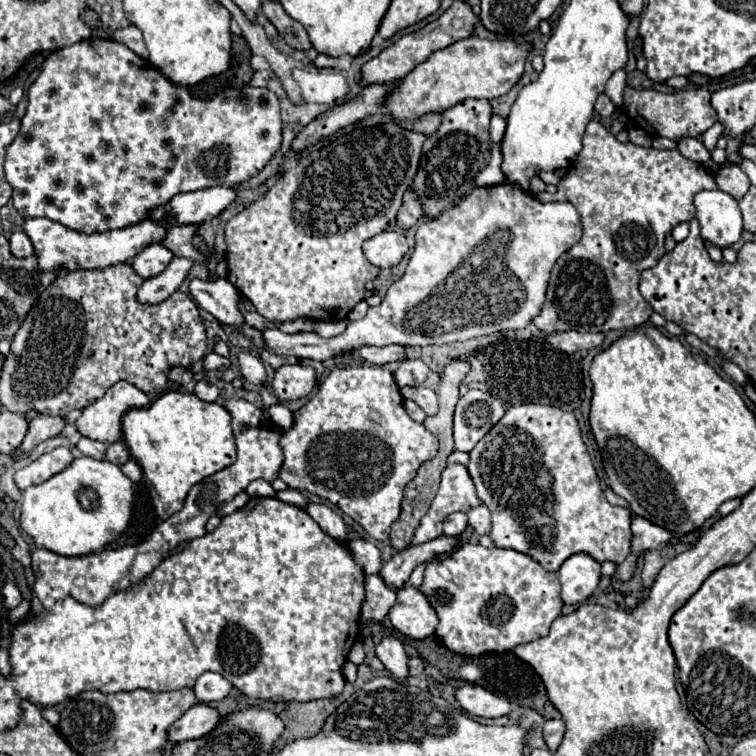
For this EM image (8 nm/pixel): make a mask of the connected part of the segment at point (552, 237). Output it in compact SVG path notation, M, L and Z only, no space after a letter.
M510 184L474 188L458 206L418 226L416 246L404 276L388 288L384 300L378 306L370 308L362 320L350 322L348 328L334 338L322 338L318 334L284 334L278 328L266 328L260 330L264 346L270 354L278 356L326 360L364 344L428 346L470 340L502 330L522 330L542 310L554 262L560 258L560 254L572 248L580 240L580 236L580 216L568 202L542 204L532 194L520 192Z

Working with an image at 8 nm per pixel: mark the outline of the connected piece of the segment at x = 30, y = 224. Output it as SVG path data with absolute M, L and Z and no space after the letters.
M28 218L24 222L24 232L32 240L34 254L38 256L38 266L44 272L60 272L60 270L74 272L74 270L108 268L108 266L132 260L132 256L142 252L146 246L158 244L166 236L166 228L156 228L156 224L148 224L148 220L142 220L138 224L132 224L120 230L86 234L86 232L70 230L48 218Z

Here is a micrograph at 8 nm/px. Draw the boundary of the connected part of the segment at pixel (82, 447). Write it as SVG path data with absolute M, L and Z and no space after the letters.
M82 436L82 438L78 440L76 448L78 448L84 456L90 456L90 458L96 458L96 460L104 460L104 458L106 458L106 448L108 448L108 444Z

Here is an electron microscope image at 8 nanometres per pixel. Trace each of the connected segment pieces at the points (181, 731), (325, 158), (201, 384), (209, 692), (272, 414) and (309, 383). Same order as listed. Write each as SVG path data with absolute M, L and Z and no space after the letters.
M204 704L192 706L168 728L168 740L178 744L184 740L206 736L208 732L212 732L212 728L216 728L218 722L220 722L218 710Z
M388 122L372 128L356 128L302 156L296 166L282 172L260 200L228 220L228 280L268 320L286 322L300 316L314 320L346 318L360 300L368 298L364 288L366 280L374 280L378 274L378 268L366 260L362 242L386 230L388 224L396 220L402 196L416 176L424 140L424 134Z
M198 380L196 388L194 388L194 394L204 402L216 402L218 396L220 396L220 390L214 384L206 382L206 380Z
M204 672L194 686L194 694L200 702L214 702L228 696L232 684L218 672Z
M274 404L270 408L264 408L264 414L274 426L278 426L282 430L288 430L292 426L292 412L282 404Z
M284 364L280 370L276 370L276 376L272 380L272 388L278 400L298 400L302 396L308 396L314 386L314 368L302 364Z

